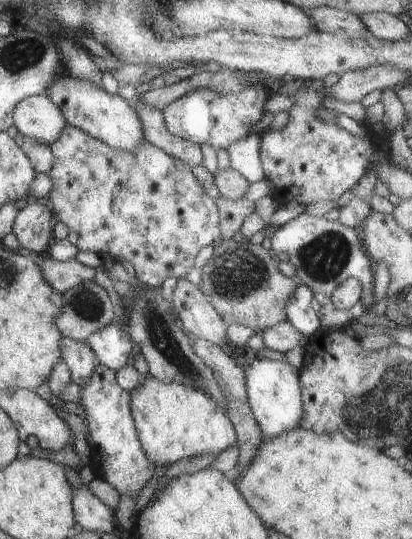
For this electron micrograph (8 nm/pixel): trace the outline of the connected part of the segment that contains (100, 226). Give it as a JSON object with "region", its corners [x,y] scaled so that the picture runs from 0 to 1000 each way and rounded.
{"region":[[[163,234],[148,239],[146,249],[121,265],[126,280],[126,304],[112,321],[124,332],[124,351],[109,375],[126,390],[138,410],[160,417],[165,434],[160,443],[167,451],[182,455],[189,466],[226,466],[250,481],[274,481],[313,484],[325,495],[328,514],[337,523],[367,534],[383,534],[403,514],[425,514],[434,518],[461,503],[468,481],[485,458],[512,455],[522,458],[539,449],[529,416],[529,388],[519,378],[519,369],[493,356],[493,349],[478,338],[464,321],[464,310],[449,301],[434,299],[413,288],[405,288],[393,276],[376,273],[369,265],[347,260],[333,273],[333,280],[320,286],[299,278],[282,278],[265,273],[257,265],[211,250],[192,237]]]}

